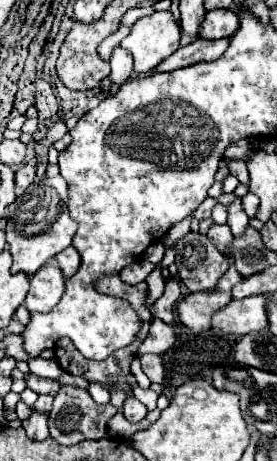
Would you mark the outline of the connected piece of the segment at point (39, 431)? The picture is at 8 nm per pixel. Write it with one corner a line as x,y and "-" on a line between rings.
33,410
27,420
23,420
23,428
25,428
25,432
27,432
29,438
35,438
35,440
49,438
47,414
41,414
41,412
37,412
37,410

